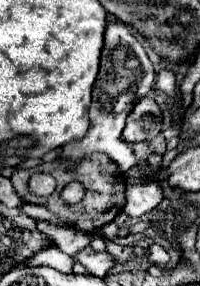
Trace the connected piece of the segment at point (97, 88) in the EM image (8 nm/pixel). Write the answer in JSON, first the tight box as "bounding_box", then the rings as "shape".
{"bounding_box":[62,23,156,171],"shape":[[[106,23],[104,29],[104,47],[100,55],[100,71],[92,89],[92,105],[90,105],[90,129],[84,139],[72,141],[62,147],[62,157],[78,159],[90,153],[106,153],[114,163],[118,163],[120,171],[130,169],[136,163],[134,151],[122,139],[122,129],[128,113],[138,103],[138,99],[146,97],[156,81],[156,71],[152,61],[148,59],[142,43],[132,35],[126,25]]]}

